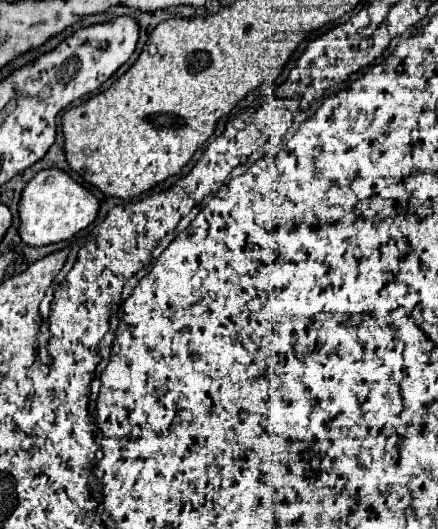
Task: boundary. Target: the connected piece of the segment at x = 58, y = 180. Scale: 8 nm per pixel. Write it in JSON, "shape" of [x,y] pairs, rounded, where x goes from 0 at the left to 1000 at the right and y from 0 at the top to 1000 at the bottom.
{"shape":[[[100,319],[59,350],[41,384],[46,448],[68,467],[151,456],[178,437],[196,433],[219,414],[224,395],[228,380],[183,346],[174,346],[155,327],[142,319]]]}

